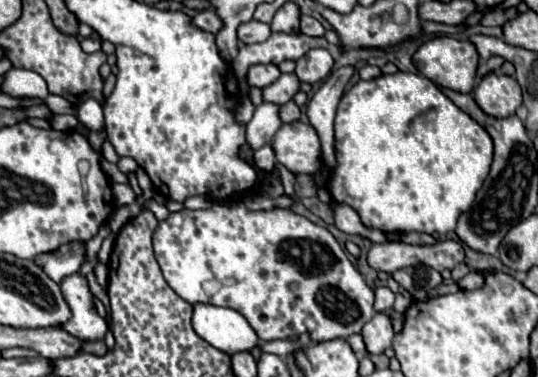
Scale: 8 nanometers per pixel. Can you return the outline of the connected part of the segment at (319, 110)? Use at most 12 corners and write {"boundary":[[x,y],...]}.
{"boundary":[[352,67],[336,69],[308,101],[322,161],[336,165],[334,117]]}

